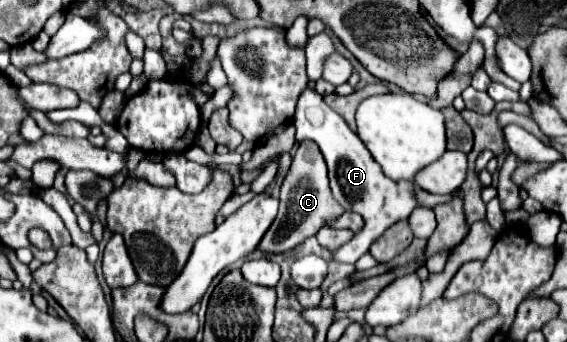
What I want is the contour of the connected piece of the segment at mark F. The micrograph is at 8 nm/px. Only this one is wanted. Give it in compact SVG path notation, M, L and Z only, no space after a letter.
M306 88L298 100L296 106L296 116L294 116L294 126L296 128L295 139L301 142L305 139L314 140L324 154L324 160L328 164L328 176L330 176L330 188L332 194L338 202L344 204L344 208L352 212L360 212L366 226L354 234L350 242L340 246L334 252L334 260L342 264L354 264L362 254L368 252L370 244L392 224L398 220L404 220L412 214L412 210L418 206L414 198L414 182L404 182L404 180L390 180L384 176L380 164L372 158L368 148L362 144L362 140L348 128L344 118L336 114L320 94L314 90Z

